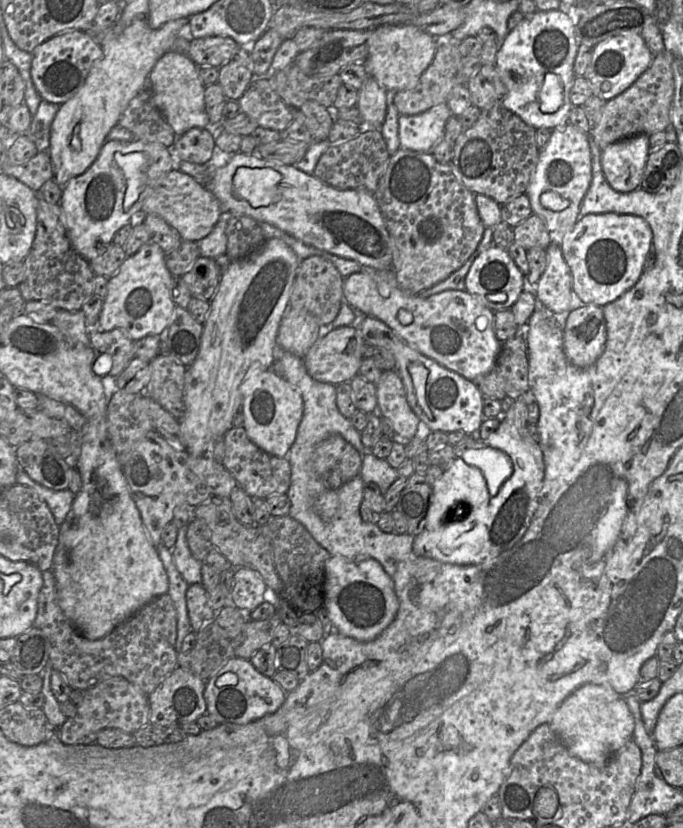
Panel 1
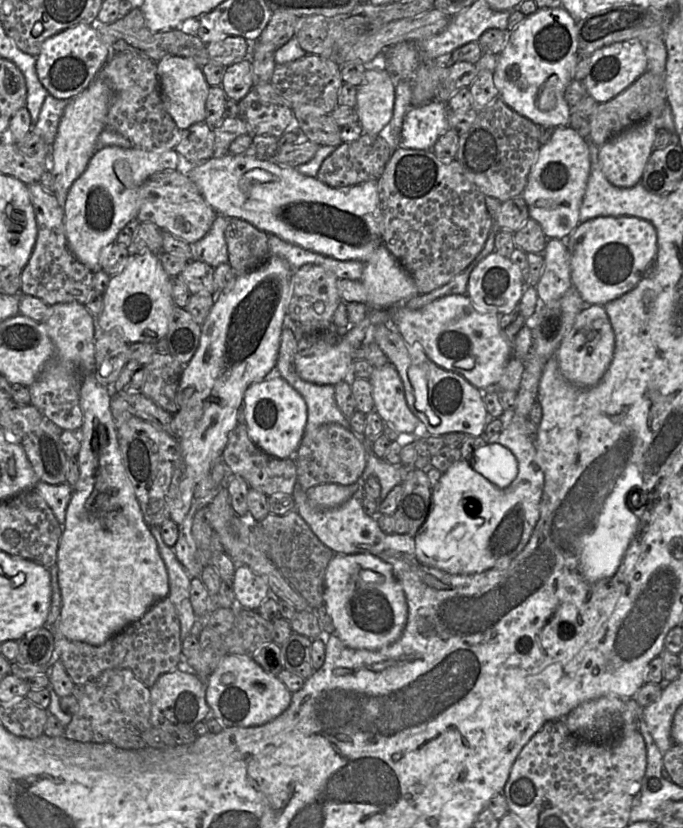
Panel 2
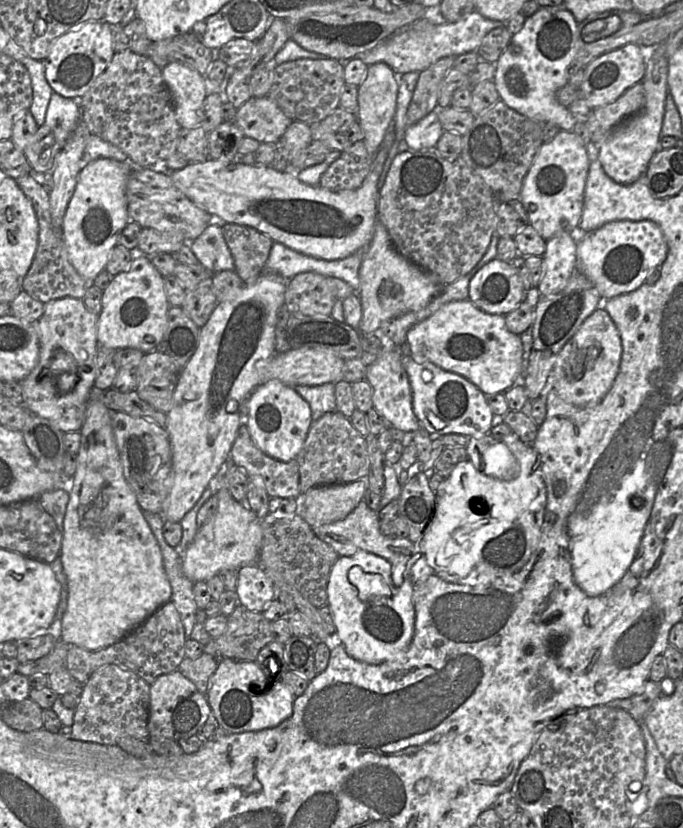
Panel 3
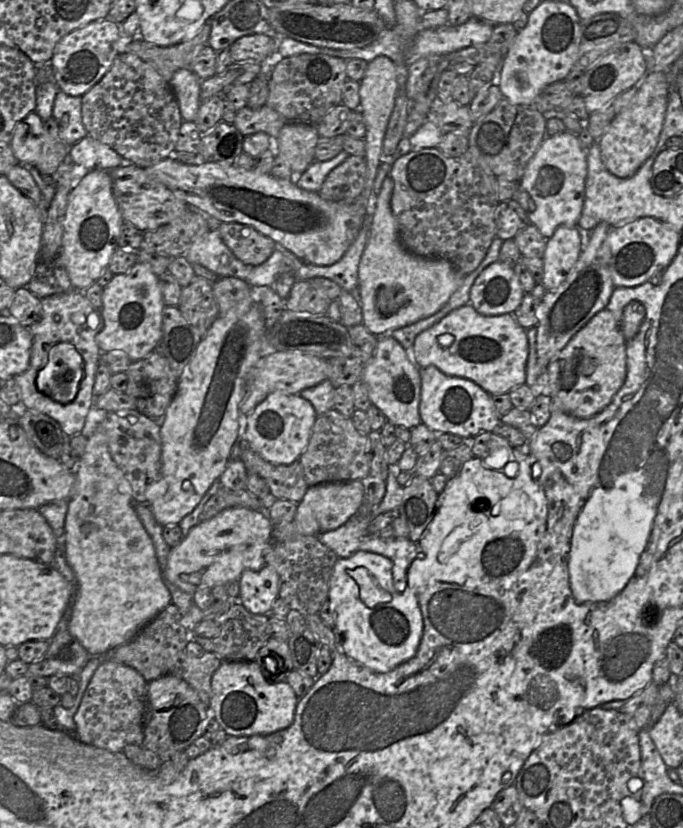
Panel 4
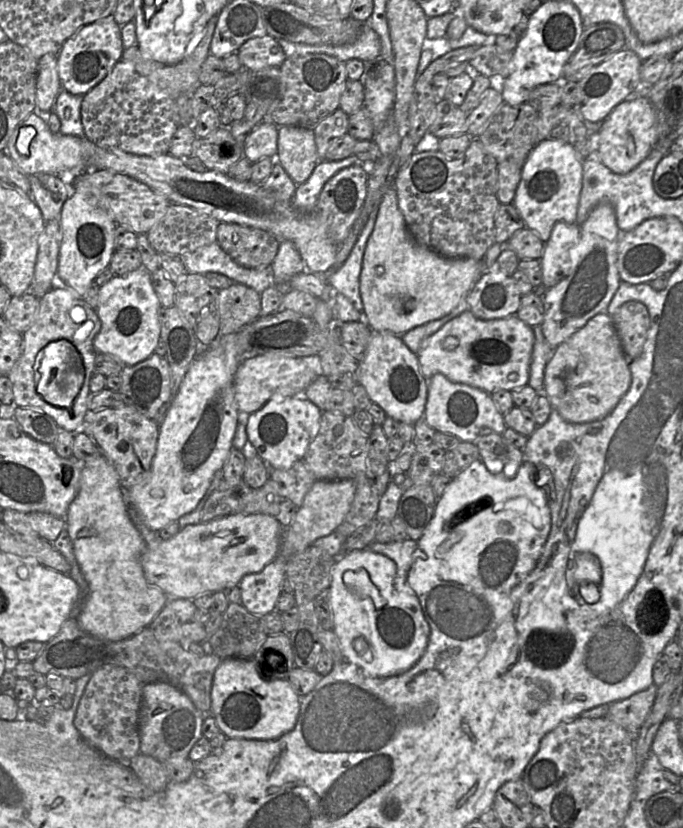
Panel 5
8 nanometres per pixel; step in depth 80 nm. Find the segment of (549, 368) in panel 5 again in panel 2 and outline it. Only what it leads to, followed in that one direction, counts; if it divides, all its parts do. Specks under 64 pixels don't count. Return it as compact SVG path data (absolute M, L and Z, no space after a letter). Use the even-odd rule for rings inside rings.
M586 305L563 338L555 357L562 375L569 382L590 388L597 385L605 375L613 359L614 348L614 332L605 308L602 305Z

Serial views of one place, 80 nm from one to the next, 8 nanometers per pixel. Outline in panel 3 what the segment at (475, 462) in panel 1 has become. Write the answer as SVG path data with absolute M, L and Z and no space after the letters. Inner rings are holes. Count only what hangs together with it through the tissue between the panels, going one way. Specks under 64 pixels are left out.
M499 442L489 447L482 457L481 471L487 476L510 481L518 477L519 464L511 450Z

